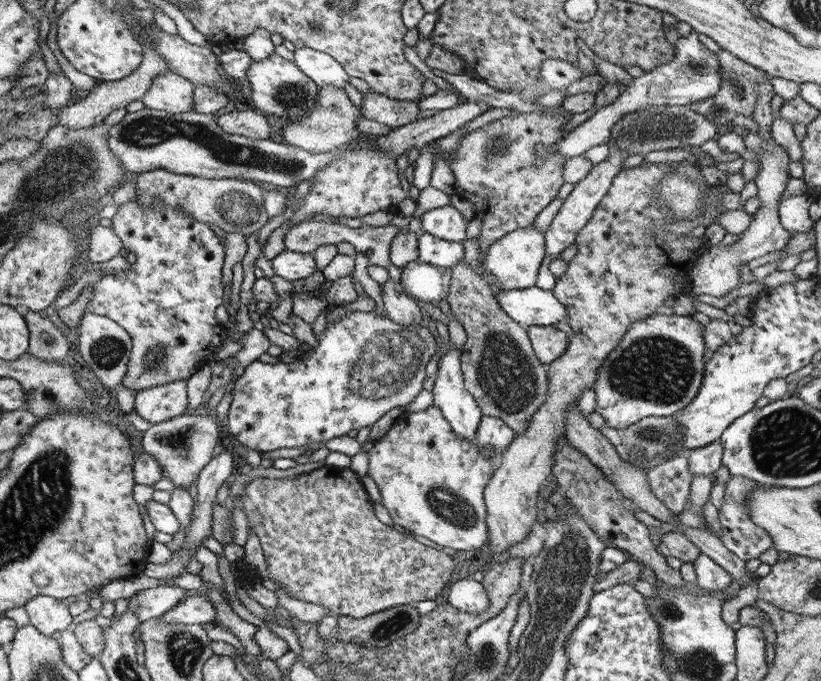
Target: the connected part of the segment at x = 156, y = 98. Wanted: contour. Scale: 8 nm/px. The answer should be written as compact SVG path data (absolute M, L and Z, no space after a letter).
M169 72L156 76L141 100L146 108L169 114L193 112L195 88L196 85L186 77Z

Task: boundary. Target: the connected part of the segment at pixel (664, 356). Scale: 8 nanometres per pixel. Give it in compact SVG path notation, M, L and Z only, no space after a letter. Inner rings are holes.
M656 314L630 324L618 345L598 367L598 376L592 387L596 395L595 412L602 415L605 424L613 429L630 428L635 422L648 417L677 414L692 403L702 385L705 348L704 325L690 315Z

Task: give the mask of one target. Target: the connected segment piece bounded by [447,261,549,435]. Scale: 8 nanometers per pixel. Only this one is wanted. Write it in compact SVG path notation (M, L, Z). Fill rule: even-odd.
M458 261L458 264L454 264L451 268L451 287L447 296L447 301L450 305L451 319L455 319L456 322L460 322L467 334L466 342L462 346L462 357L460 357L460 360L462 360L464 389L474 397L474 400L478 403L481 413L484 416L493 416L502 419L514 432L516 432L516 435L522 434L522 432L526 431L527 423L532 420L532 416L538 412L538 408L544 404L544 400L548 398L549 394L547 369L544 368L543 363L540 362L540 359L536 356L530 342L530 337L528 337L528 333L526 332L526 327L521 323L510 319L510 315L508 315L508 313L500 307L500 303L496 301L496 296L493 294L490 284L488 284L488 282L480 276L480 274L476 274L476 268L474 266L471 266L469 263L465 264L463 261Z

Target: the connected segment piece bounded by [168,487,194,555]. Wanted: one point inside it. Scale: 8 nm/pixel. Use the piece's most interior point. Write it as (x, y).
(181, 504)

